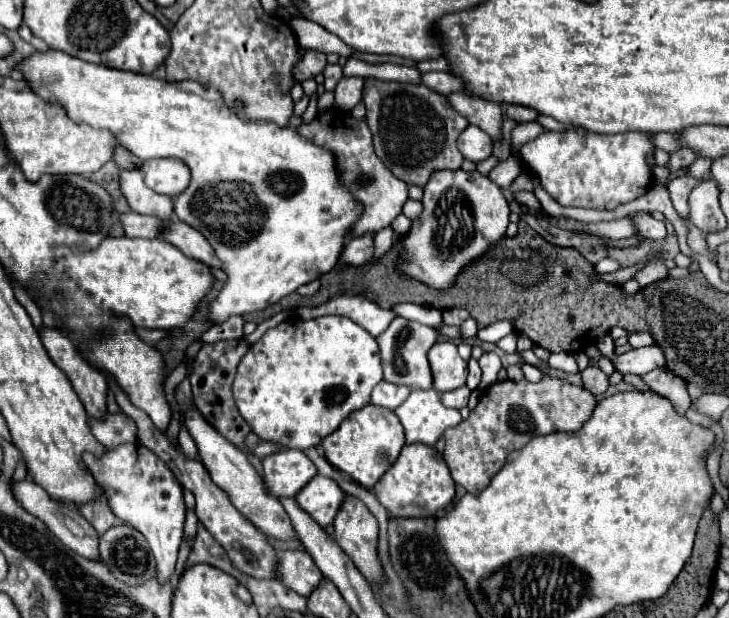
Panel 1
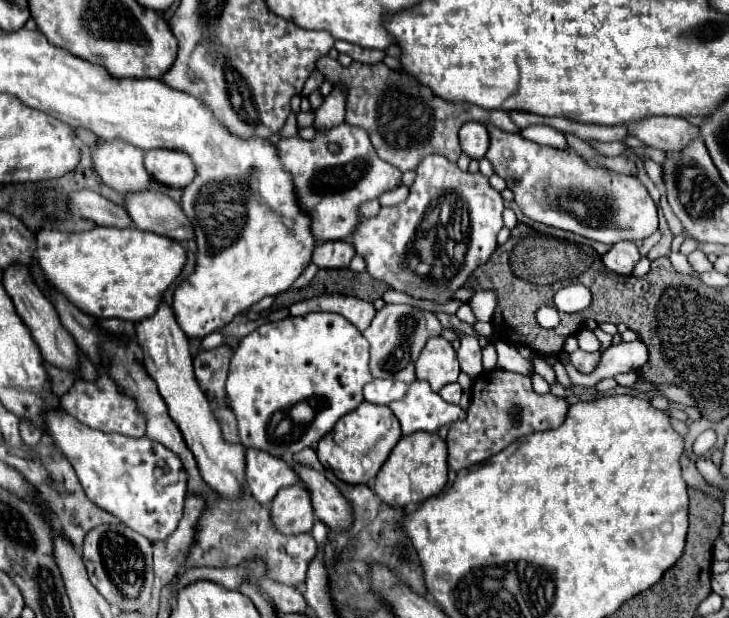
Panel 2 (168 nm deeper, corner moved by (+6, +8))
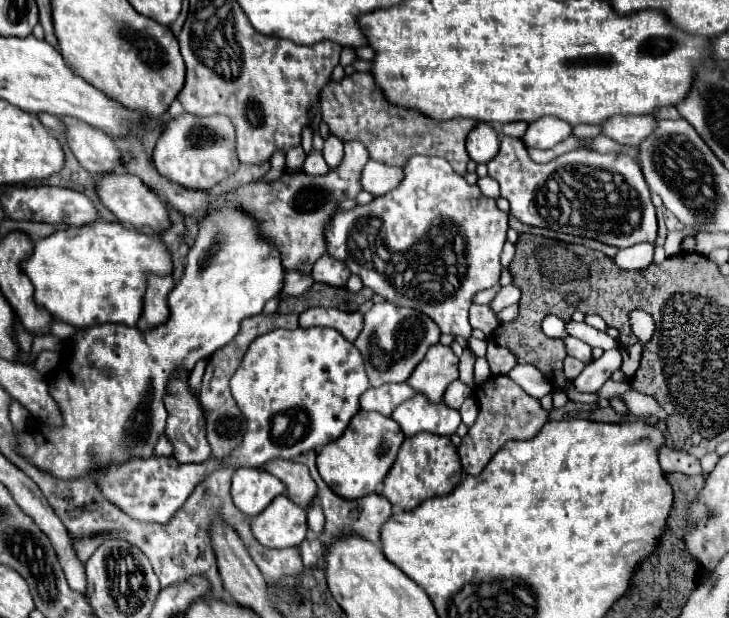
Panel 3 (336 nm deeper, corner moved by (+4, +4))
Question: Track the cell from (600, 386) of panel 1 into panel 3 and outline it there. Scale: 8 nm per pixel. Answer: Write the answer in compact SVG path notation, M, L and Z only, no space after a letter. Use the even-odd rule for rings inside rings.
M569 336L569 338L565 338L565 348L567 348L567 354L573 356L573 358L577 358L577 360L581 360L585 364L593 362L593 354L591 354L591 346L589 344Z

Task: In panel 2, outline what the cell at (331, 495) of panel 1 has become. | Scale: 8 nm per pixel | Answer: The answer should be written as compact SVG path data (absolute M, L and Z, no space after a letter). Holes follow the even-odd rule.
M301 484L279 490L279 494L271 502L269 512L275 530L287 536L309 532L315 524L309 492Z

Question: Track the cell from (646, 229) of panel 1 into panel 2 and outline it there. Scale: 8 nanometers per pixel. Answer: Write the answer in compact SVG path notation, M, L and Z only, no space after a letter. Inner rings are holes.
M493 126L487 130L491 146L485 158L493 164L495 174L507 182L519 210L527 218L603 244L645 240L657 230L657 206L639 178L595 166L573 148L555 150Z

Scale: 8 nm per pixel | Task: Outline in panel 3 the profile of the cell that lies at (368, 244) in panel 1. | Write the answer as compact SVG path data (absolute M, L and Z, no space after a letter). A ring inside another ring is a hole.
M323 254L315 262L311 276L313 276L315 282L325 282L325 284L331 284L331 286L345 286L349 276L351 276L351 272L347 270L345 262L333 260L333 256Z

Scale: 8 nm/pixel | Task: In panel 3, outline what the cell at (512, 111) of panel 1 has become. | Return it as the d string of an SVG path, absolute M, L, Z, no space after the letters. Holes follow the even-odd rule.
M511 122L511 124L505 124L505 126L501 126L501 132L503 132L505 136L523 138L523 134L525 134L527 126L529 126L529 124L525 124L525 122Z

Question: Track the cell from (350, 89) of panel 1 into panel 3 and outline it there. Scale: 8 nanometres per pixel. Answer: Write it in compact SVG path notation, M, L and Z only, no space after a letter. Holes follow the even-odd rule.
M329 134L325 138L325 146L323 146L323 158L329 164L329 168L339 166L341 158L343 158L343 142L335 138L335 134Z

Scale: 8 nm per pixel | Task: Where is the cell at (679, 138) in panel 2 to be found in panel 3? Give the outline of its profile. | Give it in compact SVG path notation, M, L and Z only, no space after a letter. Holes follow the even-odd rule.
M629 116L629 118L609 118L603 124L603 134L625 146L639 146L657 130L657 118L653 116Z

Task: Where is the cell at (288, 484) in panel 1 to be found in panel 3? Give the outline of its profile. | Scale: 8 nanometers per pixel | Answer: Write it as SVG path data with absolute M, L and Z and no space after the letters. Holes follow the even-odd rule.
M237 468L233 474L231 496L237 508L245 514L257 516L283 492L285 484L263 468Z

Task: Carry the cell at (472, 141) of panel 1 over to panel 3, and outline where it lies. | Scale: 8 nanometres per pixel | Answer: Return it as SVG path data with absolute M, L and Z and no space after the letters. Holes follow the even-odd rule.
M479 122L467 136L467 152L473 162L487 164L499 150L499 134L487 122Z

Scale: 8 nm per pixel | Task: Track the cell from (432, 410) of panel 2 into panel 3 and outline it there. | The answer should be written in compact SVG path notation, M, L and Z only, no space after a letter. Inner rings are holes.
M417 392L411 400L397 406L391 418L399 422L405 436L415 436L417 432L451 436L461 424L461 416L457 410L441 402L433 404L421 392Z

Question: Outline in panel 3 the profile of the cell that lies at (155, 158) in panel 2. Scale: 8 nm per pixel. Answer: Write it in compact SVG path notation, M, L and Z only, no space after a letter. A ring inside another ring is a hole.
M179 114L159 136L153 150L153 164L167 180L191 188L213 188L217 182L233 174L239 166L233 146L233 126L227 118L197 118L193 114Z

